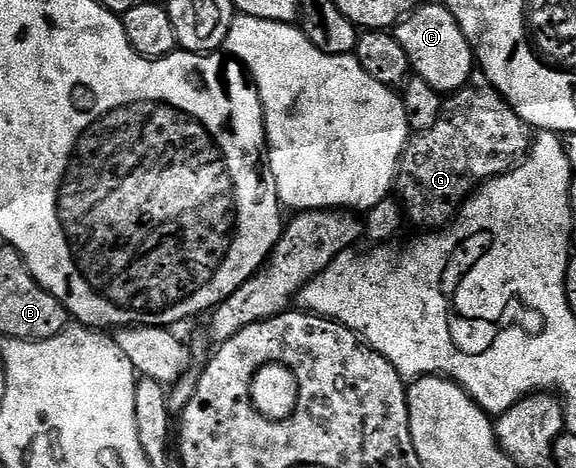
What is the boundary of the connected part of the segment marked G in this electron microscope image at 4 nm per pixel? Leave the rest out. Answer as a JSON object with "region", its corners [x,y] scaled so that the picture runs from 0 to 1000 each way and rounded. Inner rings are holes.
{"region":[[[825,158],[818,162],[816,173],[799,192],[780,199],[769,212],[767,241],[757,261],[757,269],[750,269],[750,278],[720,288],[712,306],[705,310],[705,318],[698,323],[698,342],[691,348],[691,382],[688,387],[688,419],[694,429],[698,449],[703,455],[703,468],[720,479],[722,485],[733,487],[726,491],[760,491],[769,483],[780,481],[783,472],[793,464],[800,442],[816,425],[819,412],[832,397],[847,385],[858,385],[865,376],[872,376],[877,368],[885,368],[899,357],[908,342],[920,329],[920,312],[924,306],[924,276],[903,252],[903,244],[896,244],[896,235],[889,235],[889,226],[868,201],[868,192],[861,192],[861,184],[854,184],[854,175],[845,162]]]}

